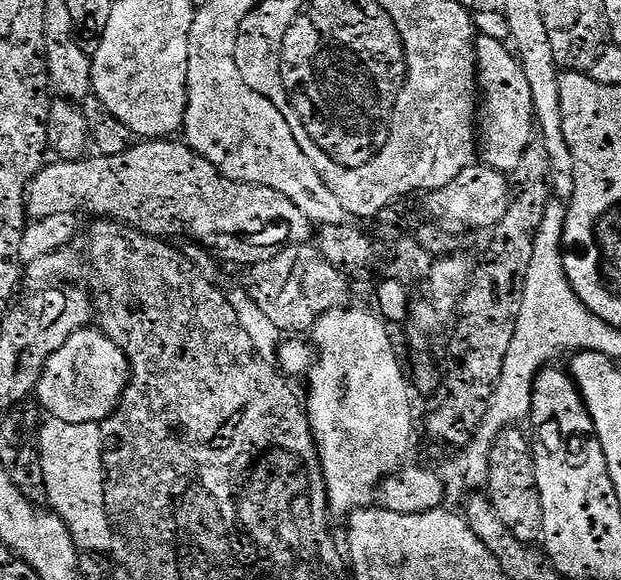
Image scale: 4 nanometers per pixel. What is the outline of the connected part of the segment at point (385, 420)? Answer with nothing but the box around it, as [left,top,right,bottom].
[307,306,413,516]

